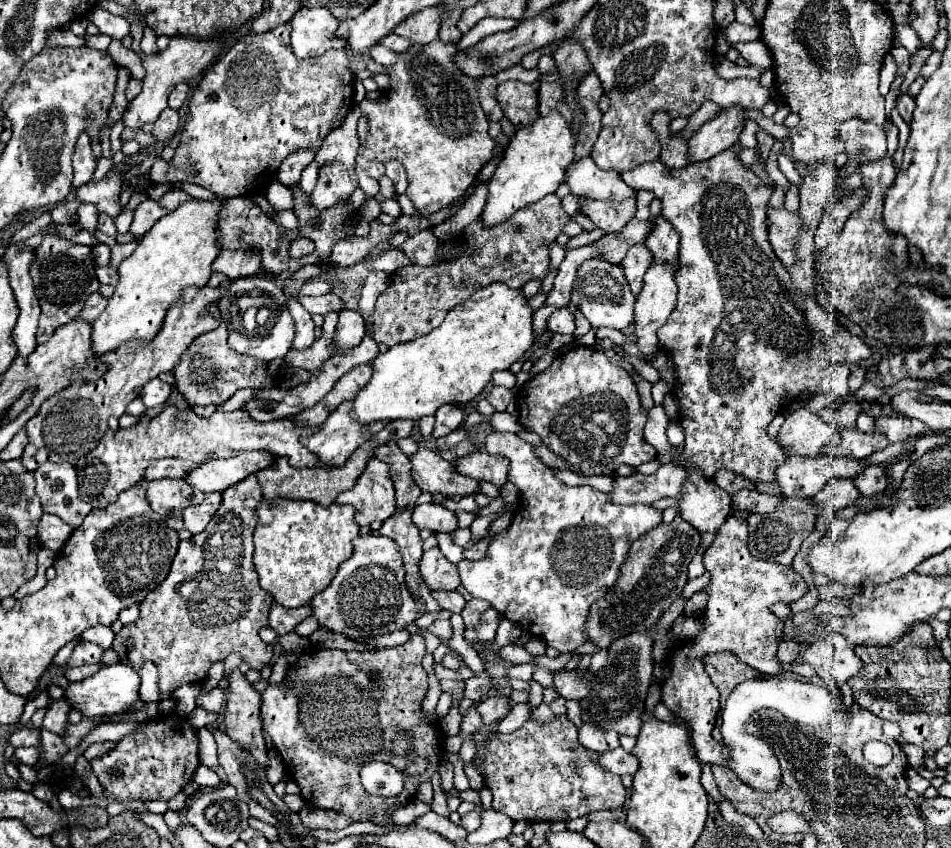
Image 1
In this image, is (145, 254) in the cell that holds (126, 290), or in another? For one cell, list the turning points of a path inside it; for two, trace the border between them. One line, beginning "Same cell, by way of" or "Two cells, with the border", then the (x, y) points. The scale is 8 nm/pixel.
Same cell, by way of (137, 271)

